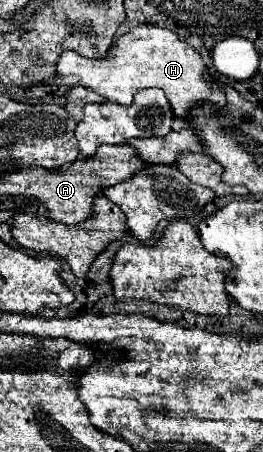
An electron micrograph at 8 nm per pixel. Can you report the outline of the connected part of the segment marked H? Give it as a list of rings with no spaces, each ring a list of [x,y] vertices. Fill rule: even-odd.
[[[137,26],[129,34],[115,40],[115,46],[103,60],[91,60],[71,52],[63,52],[57,62],[57,74],[79,76],[79,84],[105,96],[111,102],[131,104],[133,96],[145,88],[161,88],[179,120],[193,118],[191,110],[211,104],[219,110],[227,106],[223,88],[209,74],[201,54],[181,40],[173,30],[159,26]]]

